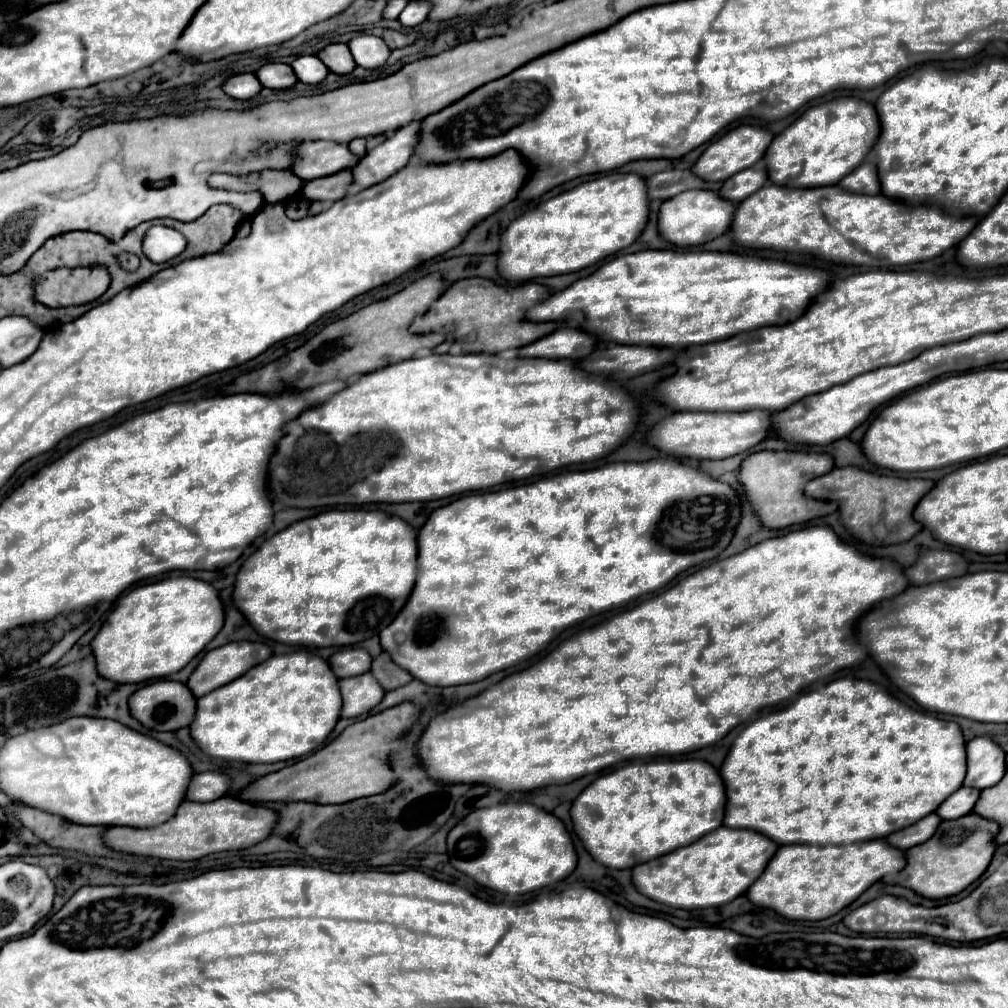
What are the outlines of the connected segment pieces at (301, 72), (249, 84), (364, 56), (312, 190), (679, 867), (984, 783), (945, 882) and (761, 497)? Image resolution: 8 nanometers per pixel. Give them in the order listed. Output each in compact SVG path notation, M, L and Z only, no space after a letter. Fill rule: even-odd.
M301 56L291 66L293 66L297 78L305 84L319 84L329 74L327 66L317 56Z
M237 74L233 78L229 78L225 84L223 84L223 90L231 96L231 98L237 98L237 100L249 100L249 98L255 98L263 86L261 82L257 80L255 74Z
M367 34L355 36L349 42L349 50L351 50L357 66L363 66L369 70L383 66L391 54L391 50L387 48L387 44L381 38L367 36Z
M341 170L331 176L323 176L319 180L311 180L303 186L301 196L305 200L339 200L347 194L347 188L351 186L351 170Z
M723 826L689 846L635 866L633 884L641 894L673 908L693 910L721 906L751 888L751 884L763 874L765 866L775 856L777 848L779 844L761 832Z
M989 736L973 738L967 742L967 778L963 784L979 790L995 786L1007 772L1005 756L1007 754Z
M975 812L957 820L945 820L941 822L933 838L907 850L907 866L899 872L899 878L895 882L915 890L925 898L947 898L959 894L969 884L979 880L979 876L991 864L997 850L995 836L999 834L999 830L1001 826L997 822L983 818Z
M763 450L751 454L743 466L739 480L747 490L749 500L755 506L761 522L767 528L787 528L791 524L809 522L813 518L827 516L837 510L837 502L823 502L815 498L807 498L805 486L809 480L831 472L835 460L831 454L817 454L817 452L801 452L801 450Z

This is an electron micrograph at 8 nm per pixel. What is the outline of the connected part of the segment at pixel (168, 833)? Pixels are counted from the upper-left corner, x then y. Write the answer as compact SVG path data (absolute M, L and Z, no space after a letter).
M223 796L213 802L185 802L175 818L167 820L155 828L129 828L129 826L115 826L109 828L105 834L107 846L121 852L131 852L139 856L155 856L161 860L199 860L213 852L227 852L227 850L243 850L251 848L257 842L269 838L279 822L275 810L243 802L235 796Z

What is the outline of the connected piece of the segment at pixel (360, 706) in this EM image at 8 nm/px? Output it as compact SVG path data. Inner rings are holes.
M371 672L355 678L341 678L339 688L343 696L343 718L355 718L371 712L385 696L385 690Z

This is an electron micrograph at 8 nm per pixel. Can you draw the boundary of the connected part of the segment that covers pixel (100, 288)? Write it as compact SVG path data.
M63 268L45 272L35 282L35 296L41 304L51 308L77 306L97 300L109 288L109 274L105 268Z

